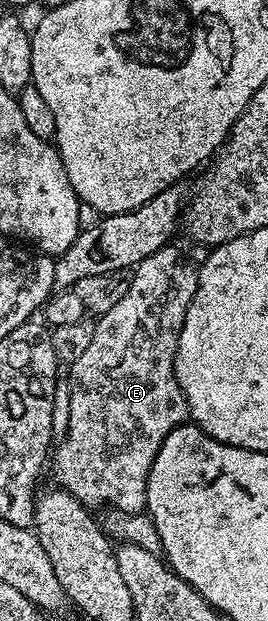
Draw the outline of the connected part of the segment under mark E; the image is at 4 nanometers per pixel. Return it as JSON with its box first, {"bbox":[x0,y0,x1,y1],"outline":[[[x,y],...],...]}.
{"bbox":[51,245,198,515],"outline":[[[170,245],[151,253],[142,263],[138,263],[132,268],[133,280],[131,289],[120,299],[106,315],[100,316],[95,322],[95,337],[91,337],[91,345],[87,345],[87,350],[80,355],[79,361],[68,364],[67,372],[69,375],[71,401],[70,416],[67,420],[65,435],[60,436],[55,450],[51,455],[51,467],[53,463],[53,475],[57,478],[56,486],[60,490],[74,495],[83,506],[96,509],[117,508],[123,513],[140,515],[146,510],[149,498],[149,474],[151,465],[163,445],[167,436],[171,435],[175,428],[182,426],[190,418],[189,406],[185,400],[183,389],[175,377],[175,357],[177,356],[177,346],[179,345],[179,333],[183,329],[183,321],[187,317],[187,309],[195,297],[197,288],[198,268],[193,267],[193,263],[181,251],[176,251],[176,246]]]}

